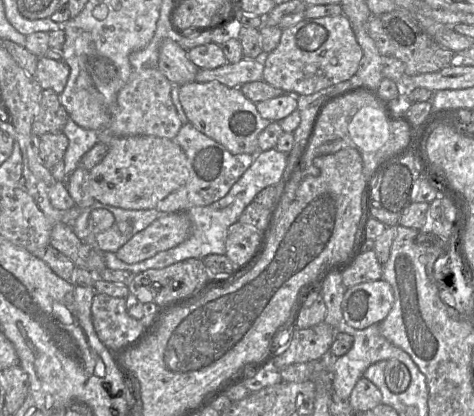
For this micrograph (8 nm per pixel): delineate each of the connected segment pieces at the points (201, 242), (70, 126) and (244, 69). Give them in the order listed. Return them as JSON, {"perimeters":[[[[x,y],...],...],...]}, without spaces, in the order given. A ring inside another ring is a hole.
{"perimeters":[[[[272,148],[267,151],[259,151],[251,166],[243,173],[229,192],[221,199],[207,206],[196,206],[186,211],[190,218],[192,228],[190,236],[179,245],[165,251],[161,251],[153,257],[142,262],[127,266],[127,270],[143,271],[149,269],[161,269],[186,259],[203,259],[207,255],[224,255],[226,253],[225,240],[228,228],[238,222],[243,210],[254,201],[256,195],[264,188],[277,185],[287,165],[288,154]]],[[[69,118],[63,129],[69,140],[63,158],[67,177],[79,166],[82,157],[99,142],[99,132],[101,131],[82,128]]],[[[244,57],[237,63],[226,63],[215,69],[199,69],[195,82],[217,81],[230,88],[240,88],[248,82],[263,80],[264,63],[262,59]]]]}

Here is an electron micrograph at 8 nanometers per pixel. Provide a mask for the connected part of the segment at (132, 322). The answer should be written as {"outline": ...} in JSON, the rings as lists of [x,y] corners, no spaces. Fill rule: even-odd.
{"outline":[[[96,294],[91,313],[99,340],[118,357],[145,337],[144,326],[129,315],[124,298]]]}

